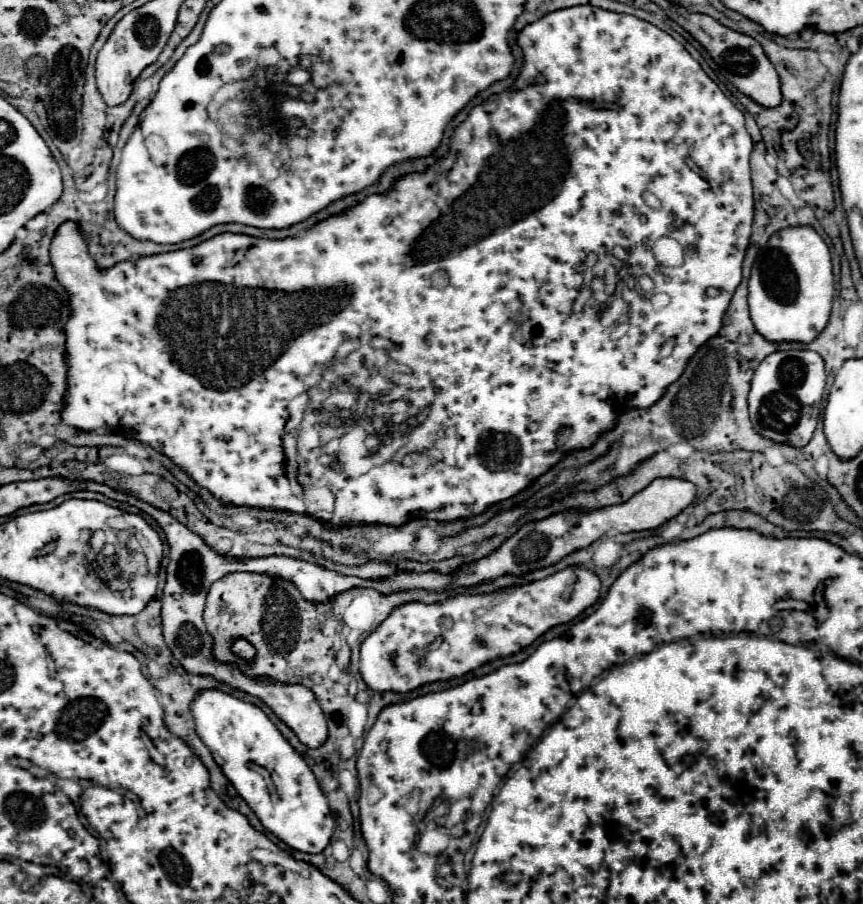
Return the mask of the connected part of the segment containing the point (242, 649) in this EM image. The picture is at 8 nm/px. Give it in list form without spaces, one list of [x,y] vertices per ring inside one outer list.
[[[234,638],[230,644],[230,650],[232,650],[232,654],[236,654],[248,662],[254,662],[256,652],[254,652],[254,646],[246,638]]]

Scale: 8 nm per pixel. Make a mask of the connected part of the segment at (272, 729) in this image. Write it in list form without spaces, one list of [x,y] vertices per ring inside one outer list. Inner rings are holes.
[[[220,690],[198,692],[190,710],[196,728],[200,728],[202,742],[212,750],[224,776],[254,810],[262,826],[298,852],[320,854],[330,844],[336,826],[328,800],[308,764],[284,740],[270,718],[258,706],[222,694]],[[260,770],[266,770],[268,778]]]

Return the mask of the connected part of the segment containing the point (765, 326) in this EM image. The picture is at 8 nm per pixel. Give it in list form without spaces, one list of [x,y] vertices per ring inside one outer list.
[[[796,226],[776,232],[760,250],[748,280],[748,306],[756,330],[770,342],[810,344],[828,324],[832,298],[830,250],[816,230]]]

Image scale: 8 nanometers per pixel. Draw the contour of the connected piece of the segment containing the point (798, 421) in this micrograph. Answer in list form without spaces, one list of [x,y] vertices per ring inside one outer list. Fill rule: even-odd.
[[[788,350],[766,356],[754,372],[748,394],[750,420],[754,430],[776,444],[802,448],[810,442],[818,424],[820,402],[826,386],[824,360],[812,350]]]

